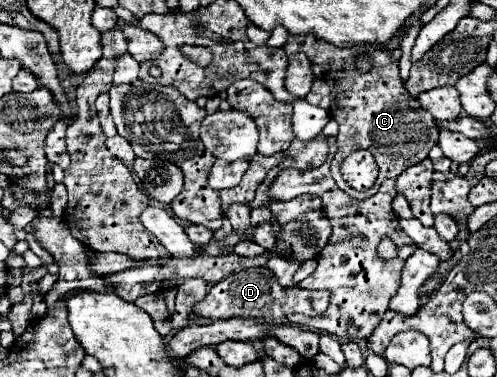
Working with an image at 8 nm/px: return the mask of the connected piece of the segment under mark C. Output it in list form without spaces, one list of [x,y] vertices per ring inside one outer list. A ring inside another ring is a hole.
[[[289,36],[289,42],[283,46],[285,54],[295,54],[295,50],[303,50],[307,54],[307,58],[313,64],[319,64],[323,68],[325,80],[331,86],[331,116],[337,120],[339,124],[339,136],[337,136],[337,154],[331,162],[331,174],[335,178],[337,184],[341,184],[341,172],[339,166],[341,162],[355,150],[369,150],[371,154],[375,154],[375,160],[379,164],[379,180],[387,180],[387,178],[397,178],[405,168],[421,162],[427,158],[429,150],[437,144],[437,136],[439,136],[439,128],[435,118],[425,112],[415,98],[409,96],[409,92],[403,86],[401,76],[397,76],[397,88],[393,88],[393,84],[365,84],[365,80],[361,80],[361,76],[369,76],[369,72],[359,72],[355,68],[355,60],[357,54],[361,54],[363,50],[359,50],[363,46],[357,48],[333,48],[331,44],[325,44],[323,40],[317,40],[315,36]]]

